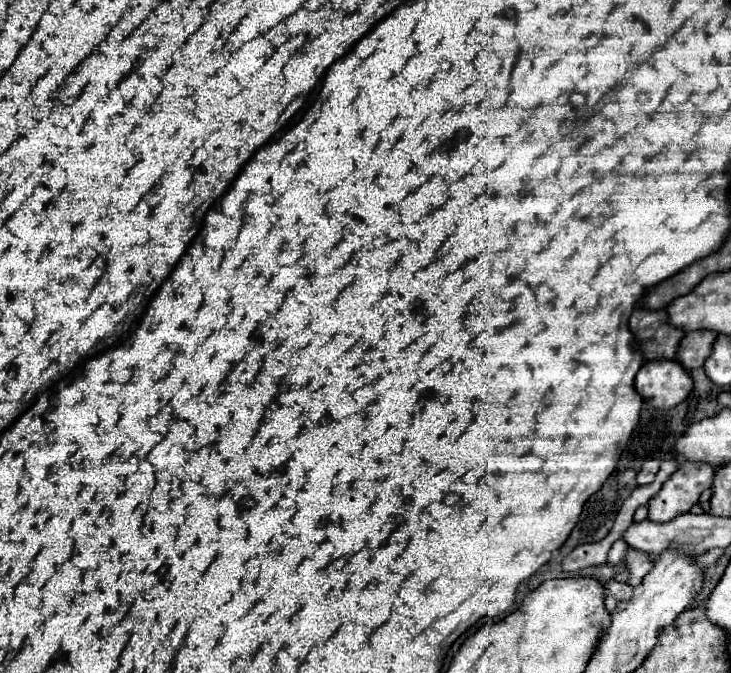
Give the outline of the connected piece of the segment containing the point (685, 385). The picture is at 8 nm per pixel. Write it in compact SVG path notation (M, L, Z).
M676 359L646 361L636 375L636 391L654 407L674 407L682 403L694 381Z

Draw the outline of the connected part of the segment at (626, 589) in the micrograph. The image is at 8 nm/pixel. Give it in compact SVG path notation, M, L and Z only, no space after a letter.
M612 579L612 581L606 585L606 589L608 589L608 593L610 593L616 601L626 601L626 599L632 597L632 587L630 587L628 583L618 583L618 581Z

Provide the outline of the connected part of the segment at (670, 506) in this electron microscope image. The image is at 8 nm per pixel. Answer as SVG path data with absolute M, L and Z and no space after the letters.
M686 463L662 485L660 493L648 503L650 521L670 521L682 513L688 513L700 499L702 491L712 485L714 467L704 463Z

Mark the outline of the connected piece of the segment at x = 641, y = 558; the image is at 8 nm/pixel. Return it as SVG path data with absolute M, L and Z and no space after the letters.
M630 551L628 557L626 557L626 567L628 567L628 573L630 573L628 583L630 583L632 587L636 587L636 585L640 585L642 577L652 569L652 559L650 559L650 555L646 555L646 553Z

